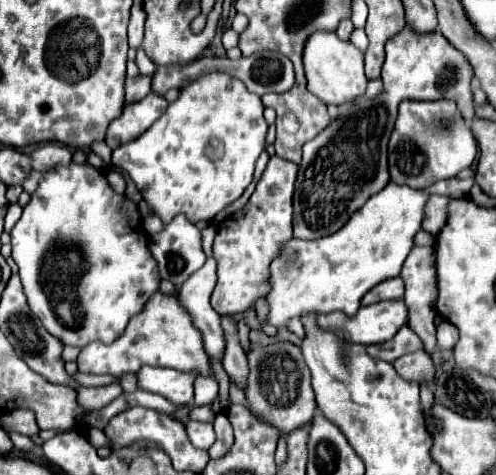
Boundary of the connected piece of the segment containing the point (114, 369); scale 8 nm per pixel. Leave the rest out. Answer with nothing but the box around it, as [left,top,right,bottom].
[78,291,214,377]

